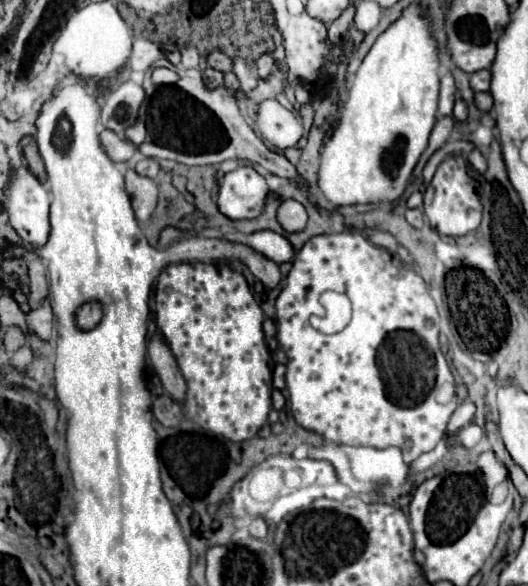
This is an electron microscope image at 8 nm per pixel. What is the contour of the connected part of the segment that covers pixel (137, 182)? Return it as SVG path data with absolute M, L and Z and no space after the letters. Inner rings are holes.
M132 167L126 171L126 191L132 201L132 209L140 223L146 223L156 207L158 187L152 179L138 175Z

